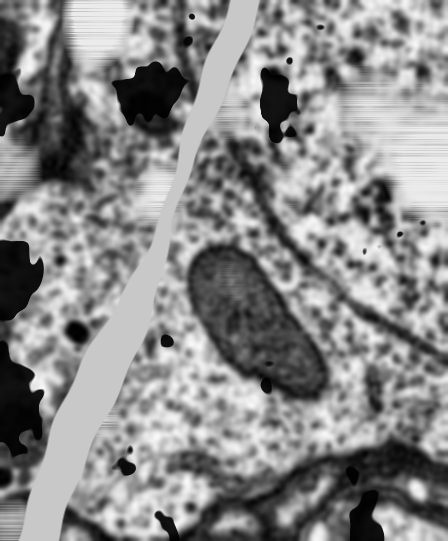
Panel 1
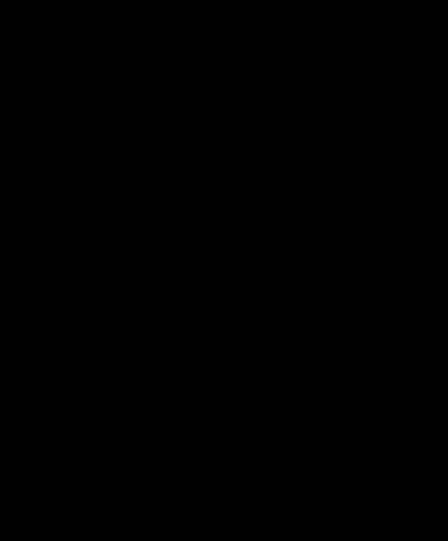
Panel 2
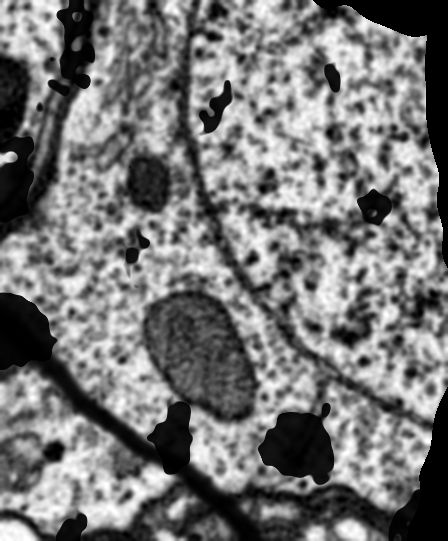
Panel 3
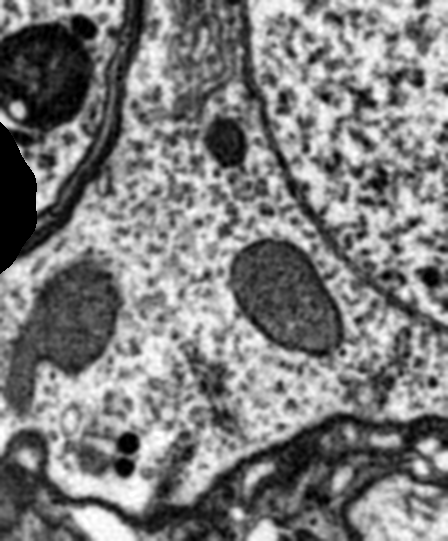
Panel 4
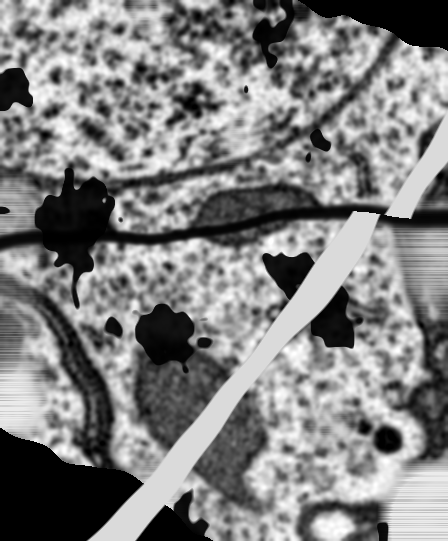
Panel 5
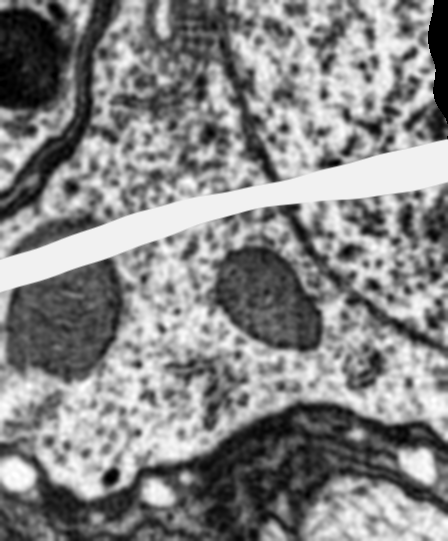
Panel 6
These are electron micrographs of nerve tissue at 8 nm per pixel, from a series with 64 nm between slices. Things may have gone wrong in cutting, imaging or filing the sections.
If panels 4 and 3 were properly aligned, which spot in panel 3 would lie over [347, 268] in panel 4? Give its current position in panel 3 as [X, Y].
[267, 320]

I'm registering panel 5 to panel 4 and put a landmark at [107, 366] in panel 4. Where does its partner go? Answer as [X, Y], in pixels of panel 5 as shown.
[275, 416]

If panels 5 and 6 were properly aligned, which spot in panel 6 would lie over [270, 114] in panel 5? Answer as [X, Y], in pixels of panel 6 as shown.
[382, 275]

